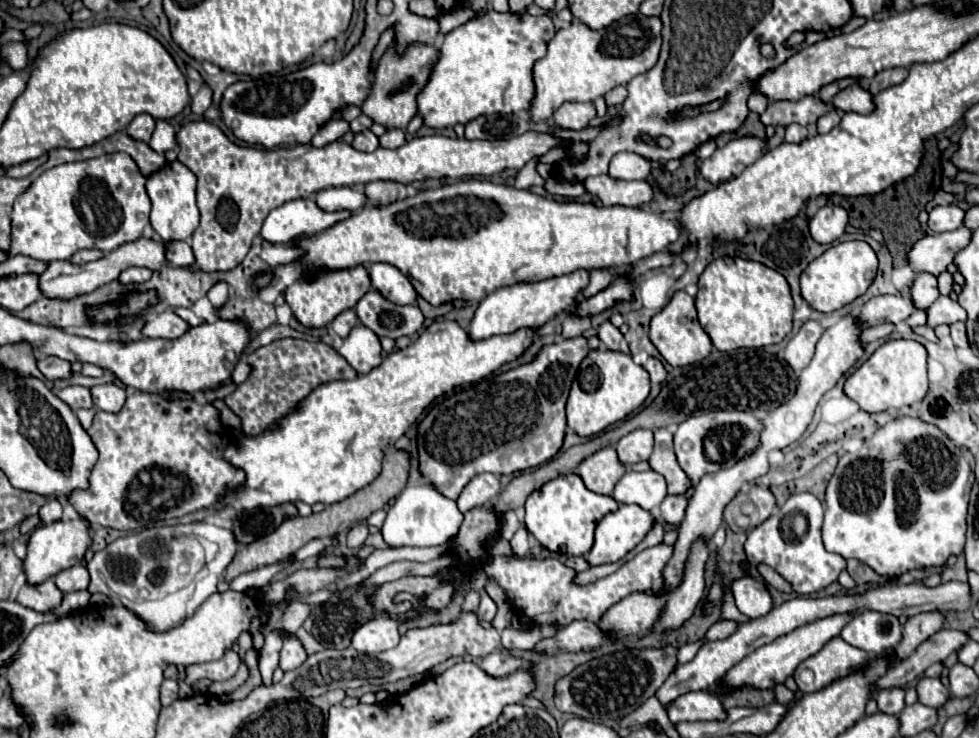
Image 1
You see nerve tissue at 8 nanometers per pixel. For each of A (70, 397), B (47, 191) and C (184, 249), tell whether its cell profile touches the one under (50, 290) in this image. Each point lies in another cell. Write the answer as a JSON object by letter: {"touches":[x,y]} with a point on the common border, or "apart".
{"A":"apart","B":{"touches":[125,243]},"C":{"touches":[163,250]}}

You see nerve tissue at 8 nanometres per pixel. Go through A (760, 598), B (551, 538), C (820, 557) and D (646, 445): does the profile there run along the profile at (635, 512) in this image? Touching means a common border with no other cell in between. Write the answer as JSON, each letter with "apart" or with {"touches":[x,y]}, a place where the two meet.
{"A":"apart","B":{"touches":[596,526]},"C":"apart","D":"apart"}

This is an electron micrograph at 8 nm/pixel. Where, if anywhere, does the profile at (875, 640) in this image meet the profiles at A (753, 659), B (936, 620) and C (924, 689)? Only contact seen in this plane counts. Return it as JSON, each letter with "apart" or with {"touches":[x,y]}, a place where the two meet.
{"A":{"touches":[848,622]},"B":{"touches":[901,639]},"C":"apart"}

